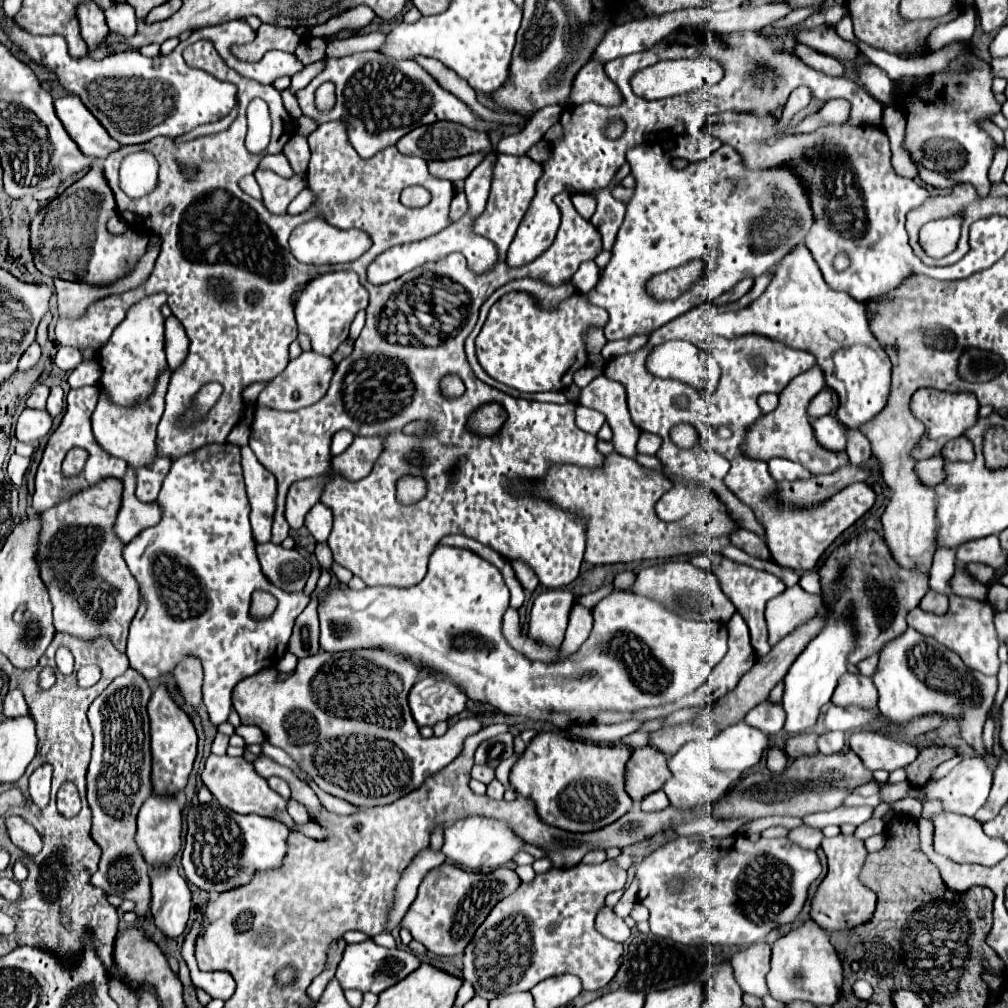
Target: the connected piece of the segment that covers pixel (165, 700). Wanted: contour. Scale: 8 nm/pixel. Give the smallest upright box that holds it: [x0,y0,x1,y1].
[148,685,196,795]

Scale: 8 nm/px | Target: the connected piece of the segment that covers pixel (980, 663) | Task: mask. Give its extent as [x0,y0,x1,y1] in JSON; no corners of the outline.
[906,595,1000,675]

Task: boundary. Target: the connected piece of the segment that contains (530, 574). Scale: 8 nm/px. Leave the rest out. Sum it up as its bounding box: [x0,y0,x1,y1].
[510,559,538,587]

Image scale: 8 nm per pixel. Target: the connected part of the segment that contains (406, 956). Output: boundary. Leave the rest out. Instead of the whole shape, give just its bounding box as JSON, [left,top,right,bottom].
[338,939,420,993]

